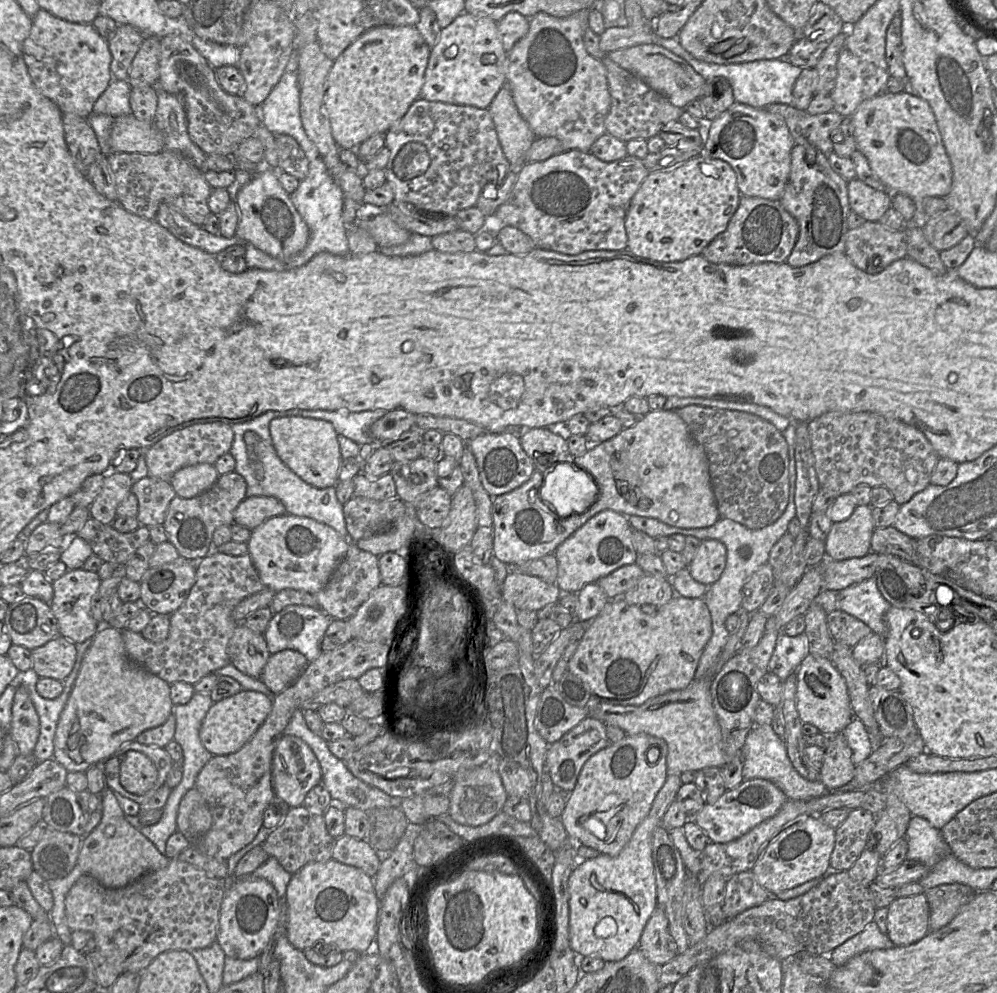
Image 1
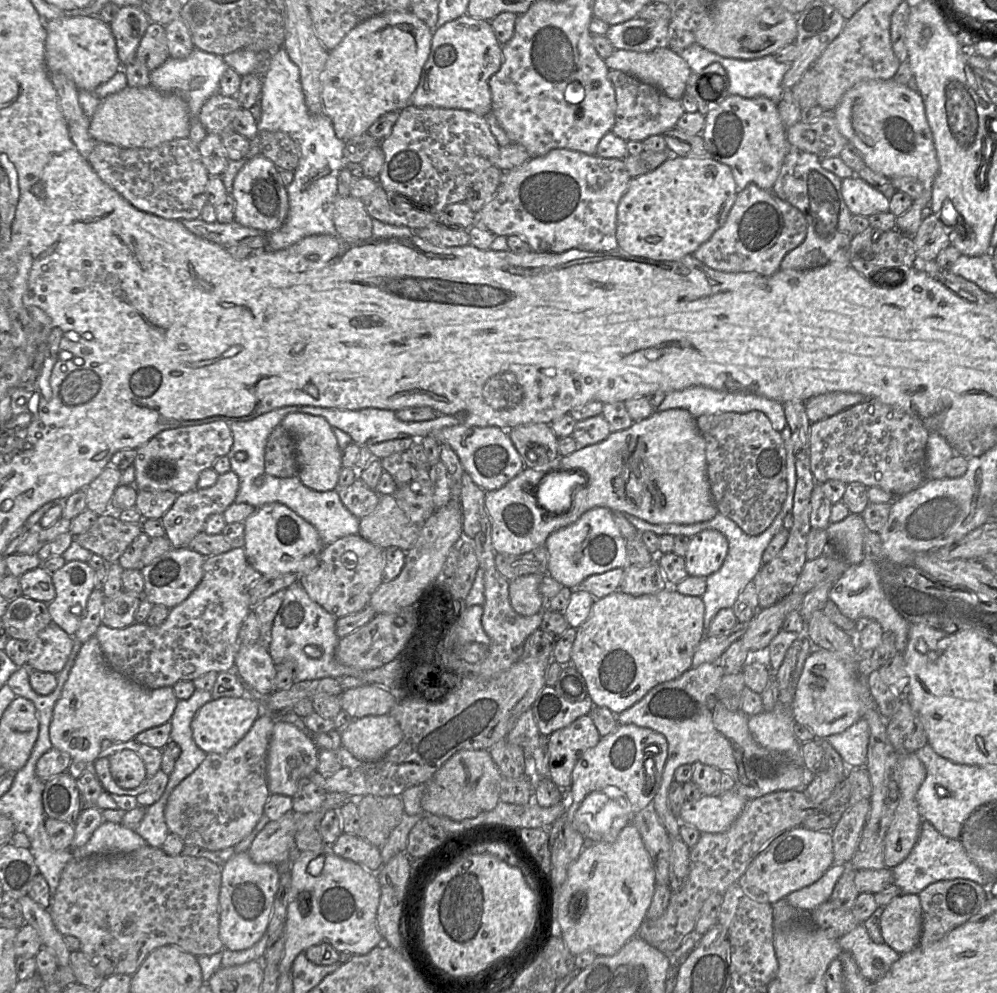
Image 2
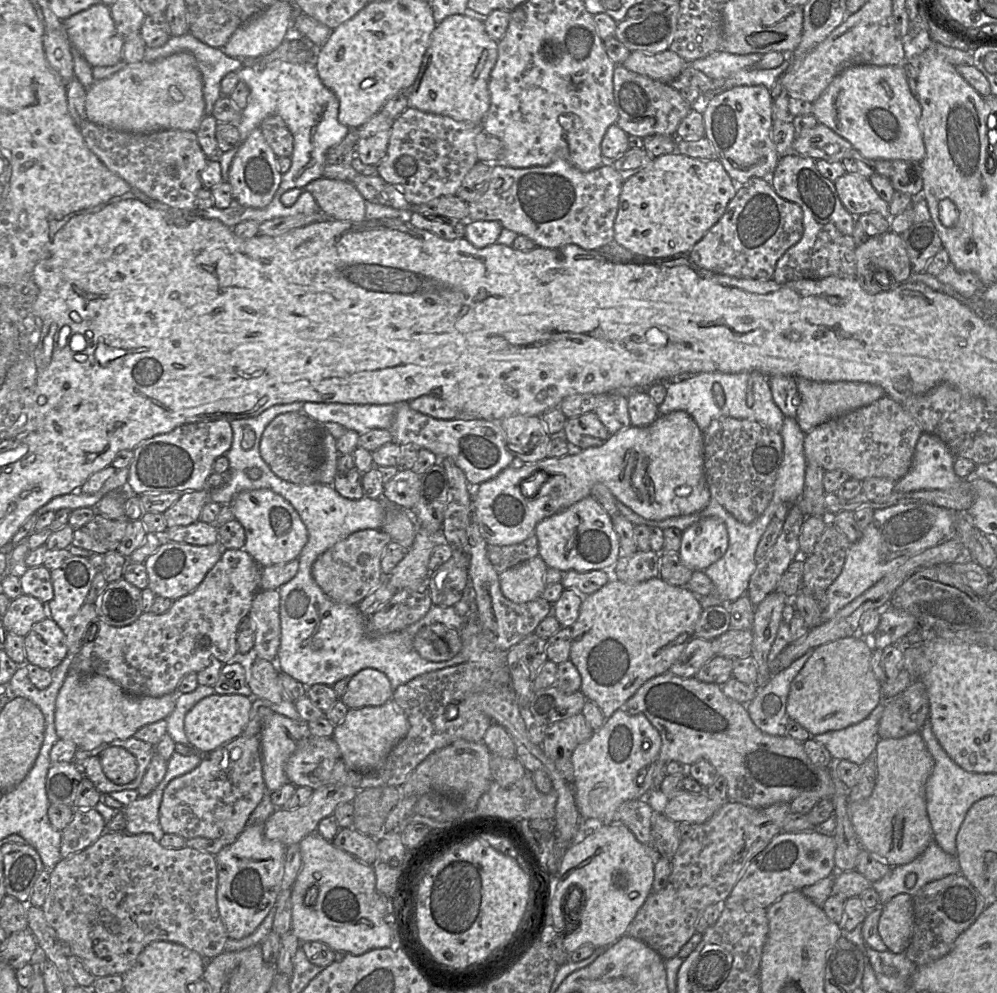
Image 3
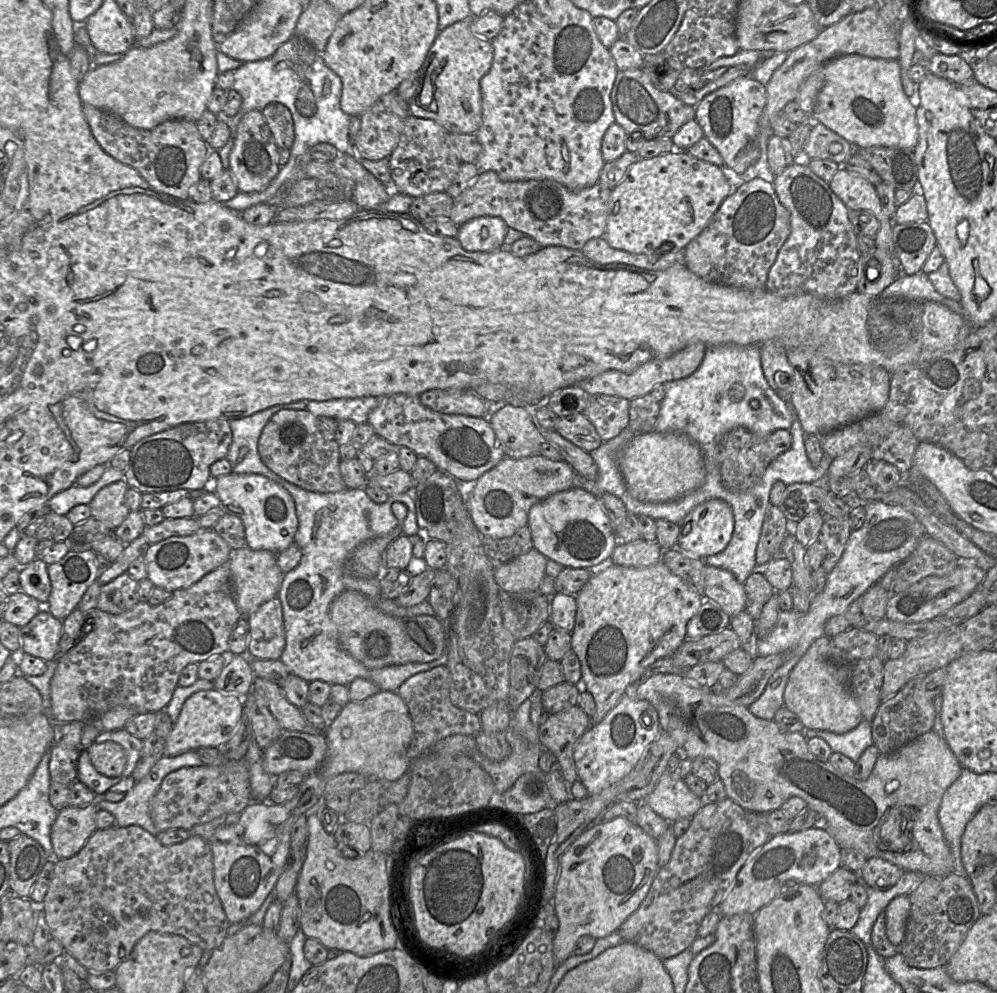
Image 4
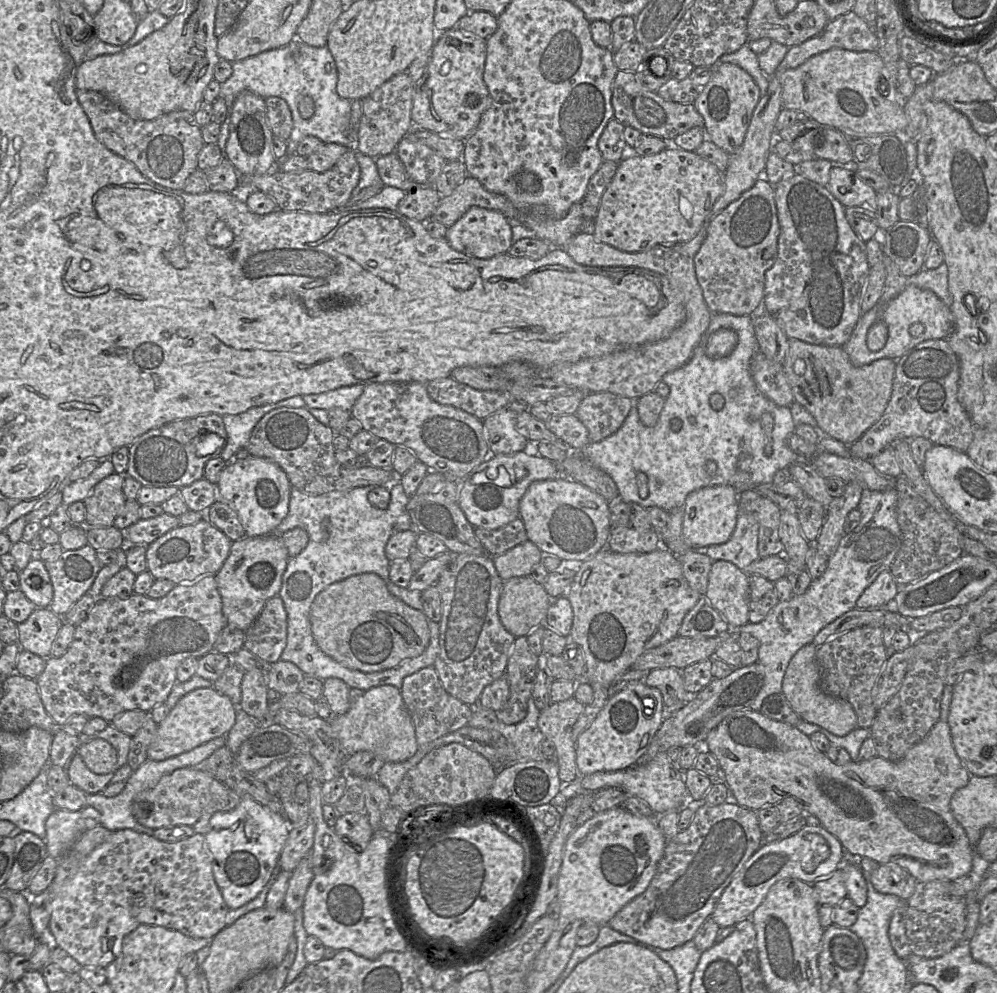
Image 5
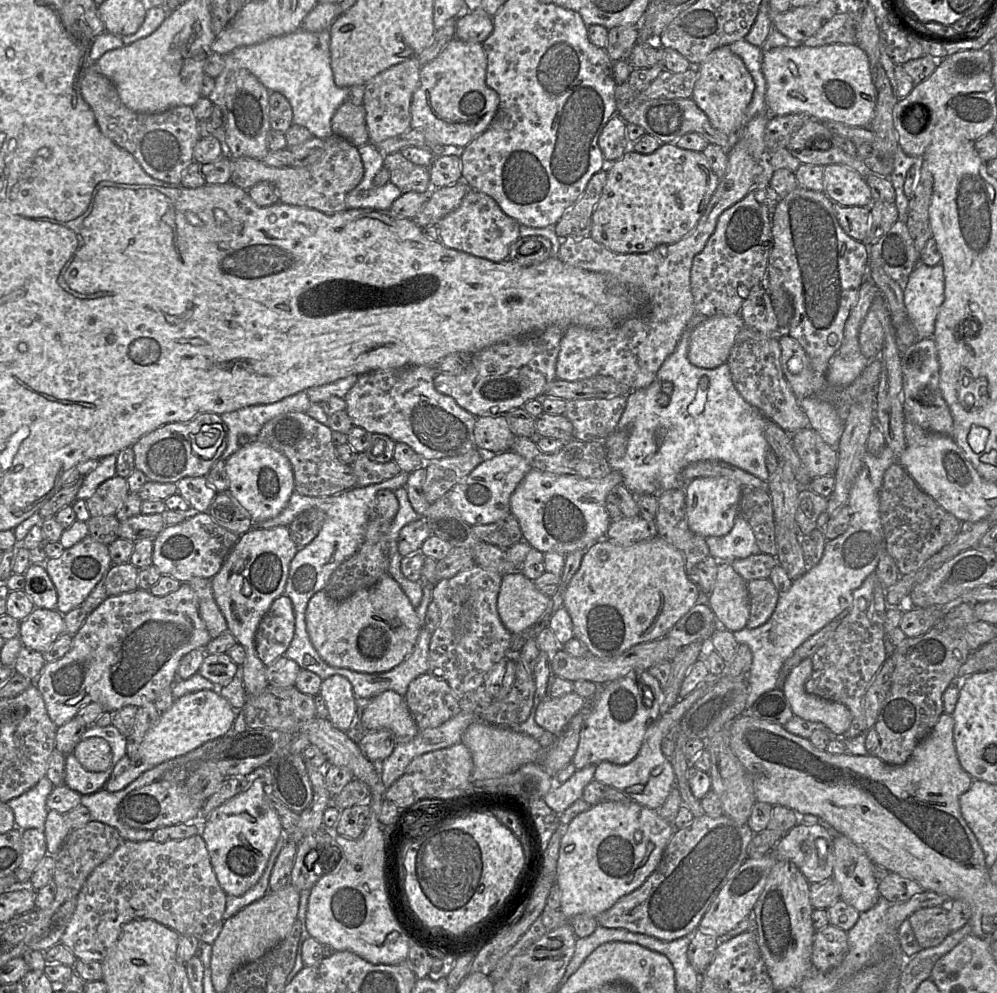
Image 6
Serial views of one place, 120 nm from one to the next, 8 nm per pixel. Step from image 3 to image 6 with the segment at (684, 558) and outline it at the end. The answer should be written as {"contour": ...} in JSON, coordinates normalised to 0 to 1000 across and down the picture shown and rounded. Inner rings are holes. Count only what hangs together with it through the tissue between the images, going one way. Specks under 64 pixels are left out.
{"contour":[[[702,480],[689,485],[686,496],[688,522],[692,534],[706,542],[730,538],[741,519],[743,493],[744,488],[728,480]]]}

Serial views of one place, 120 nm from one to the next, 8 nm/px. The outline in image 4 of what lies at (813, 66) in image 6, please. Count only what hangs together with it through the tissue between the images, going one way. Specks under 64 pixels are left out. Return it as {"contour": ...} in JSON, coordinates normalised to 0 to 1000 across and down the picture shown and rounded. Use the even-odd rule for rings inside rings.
{"contour":[[[861,54],[840,57],[805,83],[797,101],[813,122],[821,122],[860,149],[917,150],[921,143],[920,109],[906,91],[901,60]]]}

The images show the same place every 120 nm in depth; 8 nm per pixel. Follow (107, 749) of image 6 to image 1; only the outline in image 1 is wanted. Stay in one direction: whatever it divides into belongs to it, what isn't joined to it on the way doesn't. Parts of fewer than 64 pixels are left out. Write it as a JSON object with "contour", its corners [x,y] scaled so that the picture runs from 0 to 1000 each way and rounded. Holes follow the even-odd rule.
{"contour":[[[128,756],[121,762],[120,789],[134,801],[144,801],[155,790],[158,776],[152,765],[139,756]]]}

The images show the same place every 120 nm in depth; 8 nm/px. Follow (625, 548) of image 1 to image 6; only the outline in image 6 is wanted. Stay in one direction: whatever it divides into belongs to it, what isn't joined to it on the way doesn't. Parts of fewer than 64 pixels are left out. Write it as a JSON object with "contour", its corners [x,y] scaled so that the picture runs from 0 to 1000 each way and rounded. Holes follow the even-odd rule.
{"contour":[[[534,471],[513,498],[512,516],[521,526],[525,544],[544,557],[569,559],[578,554],[589,554],[608,541],[613,527],[608,502],[624,484],[623,476],[618,473],[613,473],[605,481],[586,482]]]}

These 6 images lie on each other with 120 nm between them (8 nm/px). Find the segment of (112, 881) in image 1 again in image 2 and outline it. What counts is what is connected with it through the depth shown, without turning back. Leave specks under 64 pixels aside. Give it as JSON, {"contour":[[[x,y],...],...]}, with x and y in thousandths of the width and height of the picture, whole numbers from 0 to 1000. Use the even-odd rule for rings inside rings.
{"contour":[[[103,828],[83,852],[71,855],[74,864],[91,861],[121,861],[148,851],[136,837],[121,829]]]}

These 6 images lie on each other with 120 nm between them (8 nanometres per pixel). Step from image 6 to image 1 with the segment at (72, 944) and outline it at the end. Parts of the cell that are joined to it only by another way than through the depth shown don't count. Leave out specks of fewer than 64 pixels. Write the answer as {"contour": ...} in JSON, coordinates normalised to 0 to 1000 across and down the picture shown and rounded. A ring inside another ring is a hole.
{"contour":[[[178,864],[172,865],[166,873],[147,879],[131,890],[117,895],[106,894],[94,883],[90,882],[89,880],[83,880],[73,890],[66,902],[65,920],[67,932],[72,939],[77,937],[91,939],[94,942],[97,951],[97,957],[108,967],[110,971],[115,974],[118,980],[123,981],[126,979],[142,979],[162,959],[170,957],[203,956],[218,948],[218,938],[223,907],[229,891],[232,890],[234,886],[235,883],[233,881],[229,881],[226,885],[210,883],[206,877],[196,873],[191,869],[179,866]]]}

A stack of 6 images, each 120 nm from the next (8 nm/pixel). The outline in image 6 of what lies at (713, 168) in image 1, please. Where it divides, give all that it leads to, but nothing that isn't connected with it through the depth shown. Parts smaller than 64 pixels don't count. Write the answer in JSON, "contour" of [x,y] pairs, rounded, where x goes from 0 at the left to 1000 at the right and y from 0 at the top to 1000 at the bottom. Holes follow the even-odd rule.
{"contour":[[[665,144],[653,155],[639,154],[635,152],[634,147],[632,147],[622,160],[608,166],[608,168],[609,180],[605,187],[602,200],[596,209],[592,239],[598,244],[606,247],[608,250],[618,255],[648,255],[655,252],[662,246],[680,244],[696,231],[701,221],[705,217],[708,207],[710,206],[722,182],[722,180],[715,173],[714,168],[704,153],[685,150],[680,148],[677,144]]]}

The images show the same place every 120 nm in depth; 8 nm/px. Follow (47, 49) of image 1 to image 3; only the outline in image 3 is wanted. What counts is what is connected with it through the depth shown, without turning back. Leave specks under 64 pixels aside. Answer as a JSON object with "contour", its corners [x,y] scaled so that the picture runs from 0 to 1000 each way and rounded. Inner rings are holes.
{"contour":[[[102,2],[62,22],[72,48],[78,51],[91,67],[110,67],[123,59],[124,38],[115,27],[110,7]]]}

